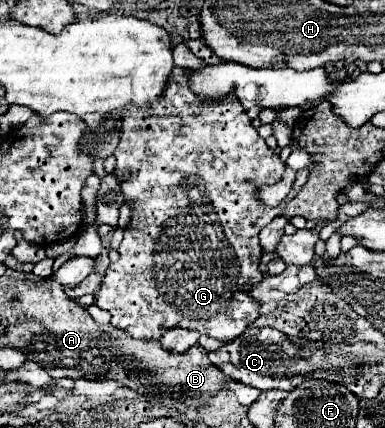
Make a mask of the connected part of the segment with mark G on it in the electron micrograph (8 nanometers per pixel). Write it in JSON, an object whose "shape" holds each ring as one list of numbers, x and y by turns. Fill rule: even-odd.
{"shape":[[181,67,173,69,173,75,171,75,171,81,169,81,169,87,167,87,165,95,157,103,153,103,153,107,147,107,147,111,141,117,139,117,139,109,137,107,127,107,125,109,121,141,119,141,117,151,113,155,117,159,115,175,121,181,121,189,123,189,125,201,131,205,133,215,131,215,131,223,125,229,123,241,119,245,121,259,107,267,107,273,105,273,105,279,101,283,101,289,97,293,95,303,101,309,111,313,111,325,113,327,123,329,131,337,137,337,137,339,151,339,151,337,159,339,163,335,163,331,167,331,171,327,183,327,183,329,197,329,197,331,201,331,201,333,205,333,209,337,225,341,225,343,233,341,237,335,241,335,259,317,259,305,247,297,249,283,255,283,257,279,263,277,259,273,259,269,257,269,259,257,263,255,257,235,259,235,259,231,267,223,271,223,283,211,283,205,281,207,267,207,257,197,257,189,263,187,263,185,273,185,273,183,281,181,285,165,279,161,277,153,267,147,265,139,251,125,251,119,247,117,243,105,239,103,239,99,233,93,229,93,221,101,209,101,209,103,207,101,199,101,199,97,193,95,191,85,189,85,189,69,181,69]]}

